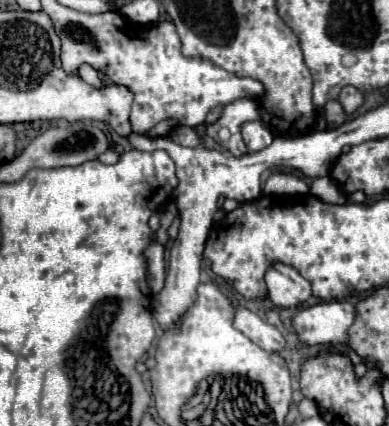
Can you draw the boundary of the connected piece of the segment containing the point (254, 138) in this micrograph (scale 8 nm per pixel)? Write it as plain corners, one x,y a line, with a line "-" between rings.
250,121
242,125
242,135
244,135
244,143
248,147
250,153
260,151
264,147
268,147
272,143
272,133
262,125
262,121

